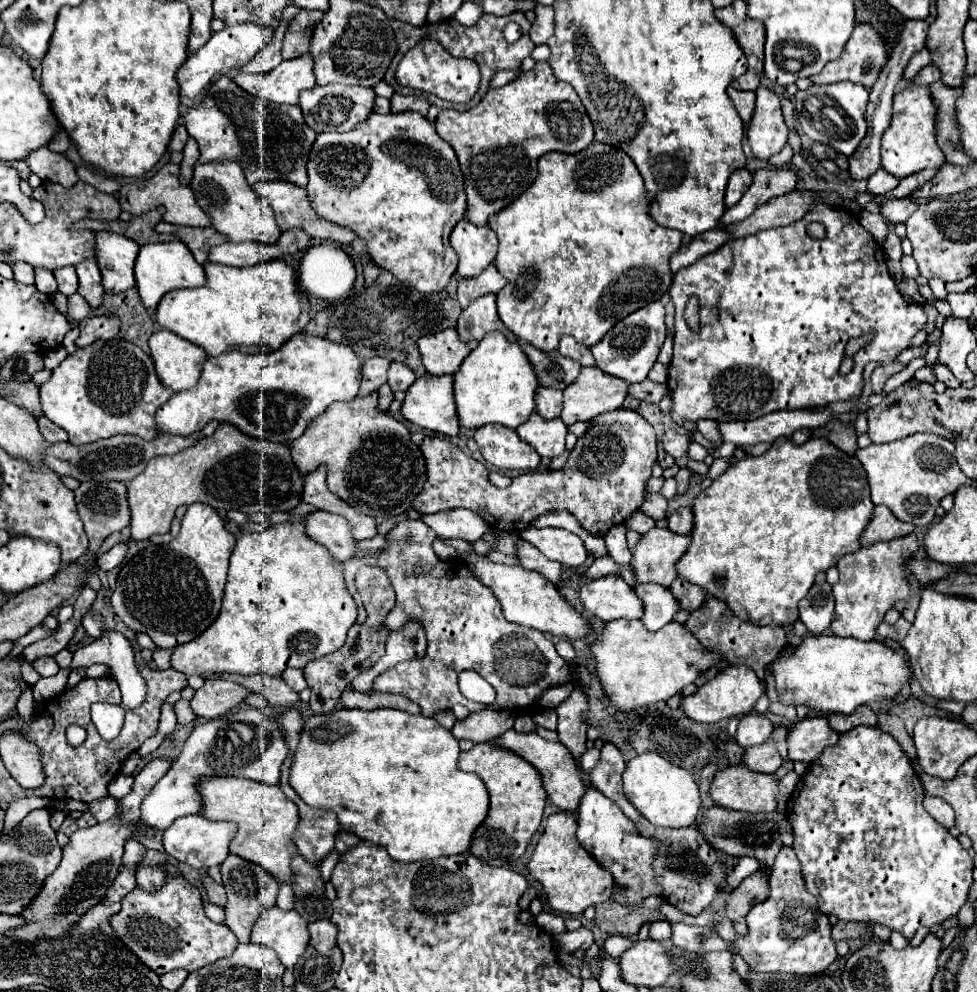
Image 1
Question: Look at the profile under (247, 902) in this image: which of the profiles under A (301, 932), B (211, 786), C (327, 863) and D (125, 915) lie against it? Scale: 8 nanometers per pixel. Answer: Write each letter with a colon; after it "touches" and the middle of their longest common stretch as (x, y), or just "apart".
A: touches (256, 920)
B: touches (256, 865)
C: apart
D: touches (232, 931)

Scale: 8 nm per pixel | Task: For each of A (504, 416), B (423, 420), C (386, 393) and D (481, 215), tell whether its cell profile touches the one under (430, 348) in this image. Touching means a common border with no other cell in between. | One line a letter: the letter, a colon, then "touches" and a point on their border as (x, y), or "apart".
A: touches (466, 358)
B: touches (439, 375)
C: apart
D: apart

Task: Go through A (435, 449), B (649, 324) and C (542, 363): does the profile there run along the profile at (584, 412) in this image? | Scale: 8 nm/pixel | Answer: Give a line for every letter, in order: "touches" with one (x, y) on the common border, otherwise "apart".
A: touches (604, 413)
B: touches (613, 375)
C: touches (574, 380)

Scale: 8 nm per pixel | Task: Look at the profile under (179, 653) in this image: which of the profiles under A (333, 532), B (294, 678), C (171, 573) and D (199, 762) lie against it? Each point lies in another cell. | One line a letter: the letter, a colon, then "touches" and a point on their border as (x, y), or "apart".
A: touches (320, 543)
B: touches (291, 667)
C: touches (223, 594)
D: apart

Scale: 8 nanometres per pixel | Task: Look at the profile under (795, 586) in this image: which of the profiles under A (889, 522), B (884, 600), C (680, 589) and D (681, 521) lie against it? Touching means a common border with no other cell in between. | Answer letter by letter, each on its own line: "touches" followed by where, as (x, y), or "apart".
A: touches (866, 526)
B: touches (847, 553)
C: touches (695, 583)
D: touches (693, 520)

